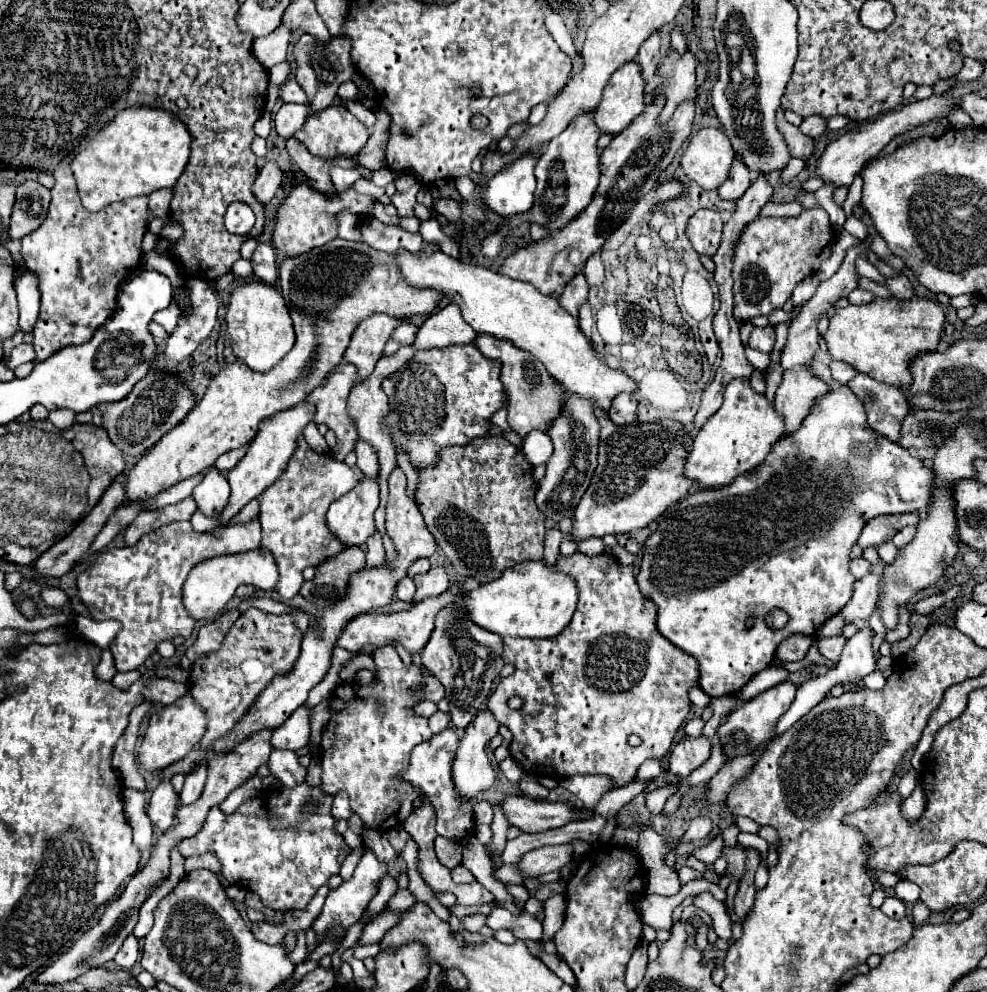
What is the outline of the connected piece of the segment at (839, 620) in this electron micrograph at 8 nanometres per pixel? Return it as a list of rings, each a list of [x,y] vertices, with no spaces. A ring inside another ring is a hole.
[[[835,614],[831,616],[819,630],[817,630],[817,636],[823,638],[823,636],[839,636],[843,632],[843,626],[845,626],[845,620],[843,620],[843,614]]]

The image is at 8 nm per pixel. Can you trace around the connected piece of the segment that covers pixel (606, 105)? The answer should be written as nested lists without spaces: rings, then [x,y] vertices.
[[[637,62],[621,66],[613,72],[603,90],[599,110],[595,110],[597,128],[611,136],[625,130],[645,108],[643,88],[645,80]]]

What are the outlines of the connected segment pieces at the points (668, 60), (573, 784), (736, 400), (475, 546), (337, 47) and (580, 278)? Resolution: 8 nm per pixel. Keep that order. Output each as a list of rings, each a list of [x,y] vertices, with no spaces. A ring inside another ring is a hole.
[[[669,50],[667,56],[661,62],[661,68],[657,72],[657,80],[663,82],[663,92],[667,96],[667,104],[661,112],[661,122],[667,122],[677,108],[677,104],[685,98],[693,98],[697,94],[695,90],[695,68],[699,60],[693,52],[687,52],[683,56],[675,54],[675,50]]]
[[[571,776],[561,778],[561,786],[577,794],[583,800],[585,808],[595,808],[603,792],[611,790],[611,780],[607,776]]]
[[[737,378],[727,384],[723,406],[703,424],[693,440],[683,474],[693,480],[699,490],[717,490],[729,486],[739,474],[759,466],[781,434],[783,422],[779,422],[779,414],[775,414],[773,404],[769,404],[763,394],[757,394],[749,386],[749,380]]]
[[[473,438],[465,446],[447,446],[437,452],[437,464],[419,470],[419,482],[415,490],[415,502],[425,518],[429,532],[457,570],[457,574],[475,578],[479,582],[497,580],[507,568],[543,558],[545,540],[545,516],[535,504],[537,482],[533,478],[533,466],[529,474],[529,462],[523,458],[521,448],[505,438]]]
[[[309,36],[309,42],[297,42],[295,44],[295,58],[297,58],[297,70],[295,78],[299,86],[305,90],[309,98],[309,110],[311,114],[325,110],[331,106],[333,98],[337,96],[337,88],[353,78],[353,64],[351,64],[351,40],[341,36],[341,38],[331,38],[327,46],[317,42],[313,36]]]
[[[577,272],[577,274],[567,282],[565,292],[563,292],[563,296],[559,298],[559,302],[561,302],[561,306],[563,306],[565,310],[569,310],[569,314],[573,314],[573,316],[577,318],[581,302],[587,300],[587,292],[589,292],[589,286],[587,286],[587,282],[585,282],[585,276],[583,276],[581,272]]]

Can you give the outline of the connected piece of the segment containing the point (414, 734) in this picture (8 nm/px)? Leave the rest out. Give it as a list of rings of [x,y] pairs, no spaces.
[[[385,646],[383,650],[377,650],[373,654],[377,672],[375,680],[365,686],[357,686],[353,682],[339,684],[335,688],[335,698],[331,698],[331,716],[327,722],[327,728],[321,734],[321,750],[325,758],[325,770],[321,774],[321,790],[329,796],[335,796],[337,792],[347,792],[351,810],[365,822],[365,828],[369,830],[391,830],[397,828],[407,820],[407,816],[413,812],[413,800],[419,796],[411,786],[403,786],[399,782],[399,772],[405,770],[411,750],[429,740],[433,732],[427,726],[427,718],[415,714],[415,706],[423,700],[419,698],[419,690],[425,686],[421,678],[421,670],[413,666],[405,666],[397,654],[395,648]]]

